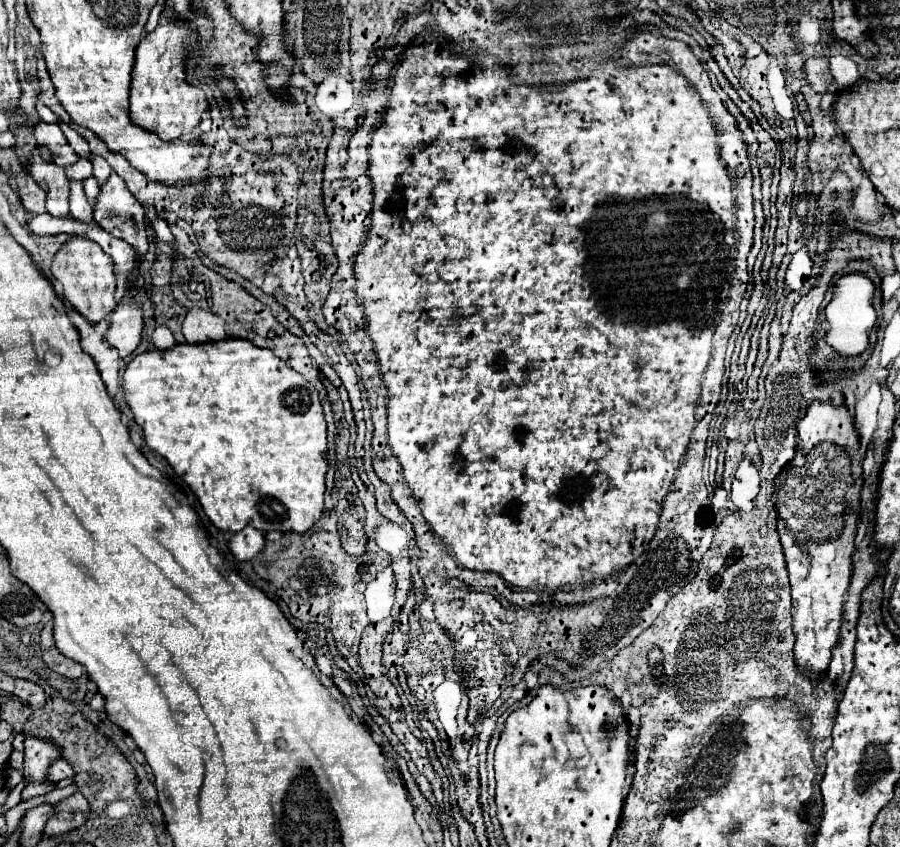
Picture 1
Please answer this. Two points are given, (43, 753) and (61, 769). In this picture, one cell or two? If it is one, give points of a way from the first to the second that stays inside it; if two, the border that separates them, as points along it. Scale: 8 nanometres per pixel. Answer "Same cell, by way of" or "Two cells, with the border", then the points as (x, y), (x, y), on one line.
Two cells, with the border (46, 781), (50, 765), (52, 765), (52, 763), (55, 763), (58, 759), (61, 759)

